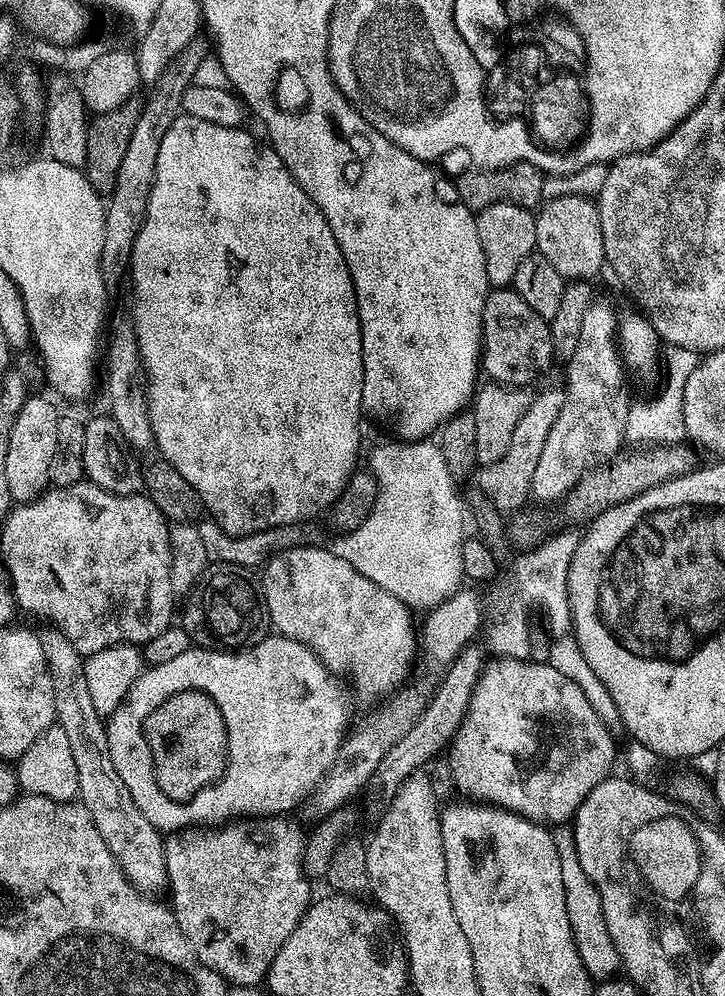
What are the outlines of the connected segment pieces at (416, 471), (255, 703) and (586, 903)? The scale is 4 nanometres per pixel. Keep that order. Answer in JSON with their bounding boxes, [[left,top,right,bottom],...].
[[334,438,462,610],[107,635,348,830],[553,827,621,978]]

